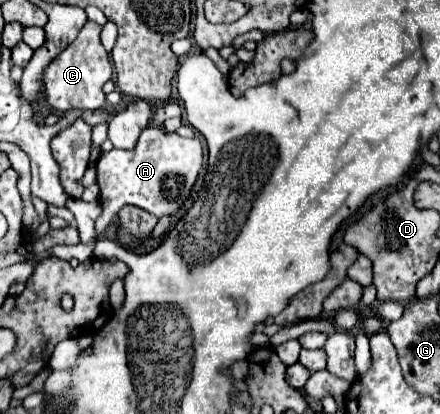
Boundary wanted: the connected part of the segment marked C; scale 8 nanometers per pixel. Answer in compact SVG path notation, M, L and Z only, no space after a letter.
M86 21L80 29L76 41L72 41L46 69L44 69L44 97L54 107L56 113L66 109L88 109L96 111L104 105L106 97L102 85L112 79L112 63L108 51L100 43L102 27L98 23Z

